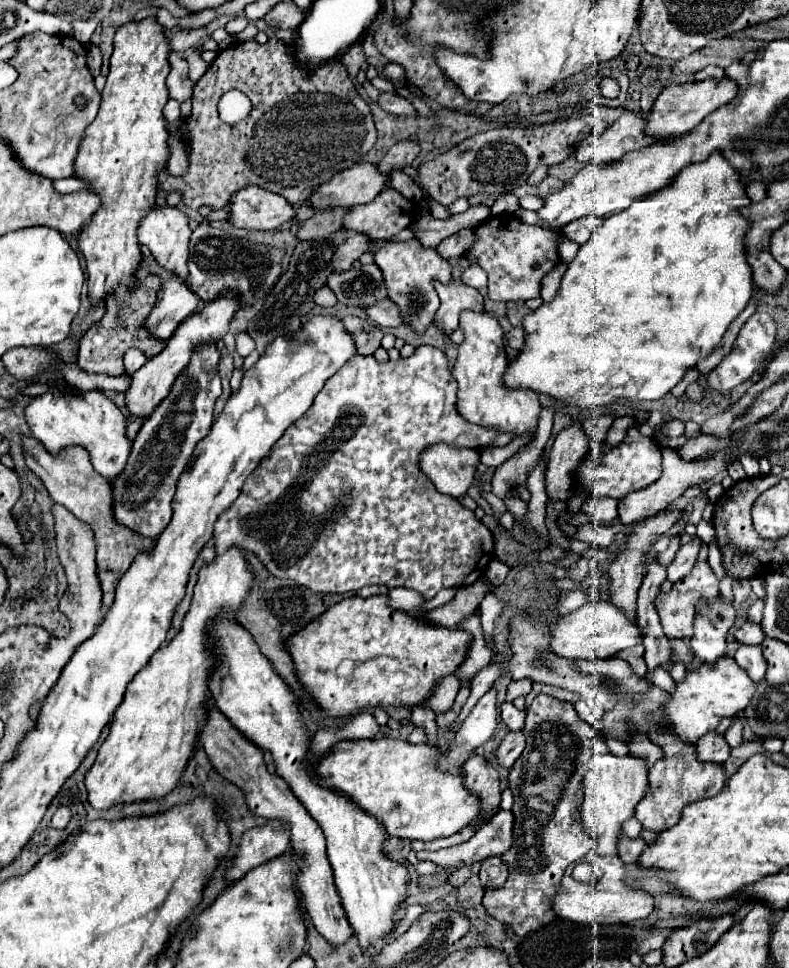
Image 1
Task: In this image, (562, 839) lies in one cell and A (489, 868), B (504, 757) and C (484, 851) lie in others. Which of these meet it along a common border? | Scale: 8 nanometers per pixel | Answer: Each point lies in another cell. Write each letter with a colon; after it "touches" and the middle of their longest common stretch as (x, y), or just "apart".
A: touches (506, 877)
B: touches (523, 750)
C: touches (511, 832)

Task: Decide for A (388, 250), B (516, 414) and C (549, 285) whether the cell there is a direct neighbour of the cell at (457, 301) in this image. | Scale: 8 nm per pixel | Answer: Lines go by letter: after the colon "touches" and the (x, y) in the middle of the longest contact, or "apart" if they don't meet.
A: touches (437, 293)
B: touches (467, 309)
C: apart

